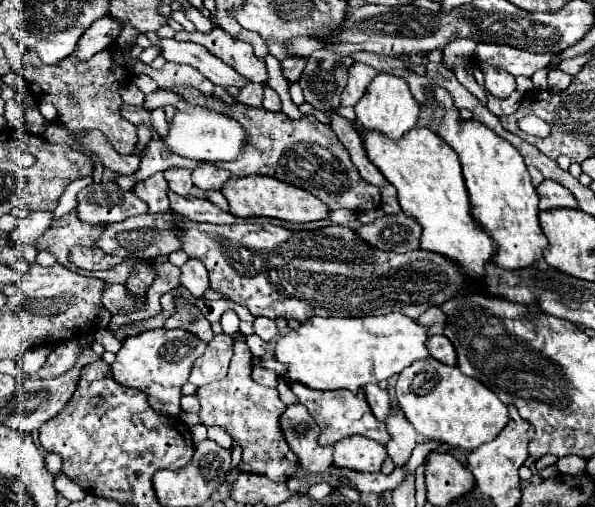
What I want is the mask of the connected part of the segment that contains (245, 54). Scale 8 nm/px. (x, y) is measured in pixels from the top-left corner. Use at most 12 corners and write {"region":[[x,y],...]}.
{"region":[[224,29],[176,33],[206,47],[254,83],[266,83],[264,59]]}

